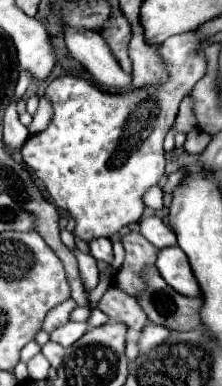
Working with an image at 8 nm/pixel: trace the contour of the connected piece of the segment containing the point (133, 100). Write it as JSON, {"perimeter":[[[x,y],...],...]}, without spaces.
{"perimeter":[[[187,31],[177,37],[169,37],[159,47],[161,61],[169,71],[169,79],[161,87],[149,85],[143,89],[111,95],[75,75],[61,75],[49,83],[47,99],[51,101],[53,117],[41,133],[31,135],[23,143],[21,153],[25,165],[45,185],[53,203],[77,221],[75,237],[81,237],[83,241],[91,241],[91,237],[111,237],[129,223],[137,223],[141,219],[145,211],[145,205],[141,205],[145,189],[157,185],[165,173],[163,139],[177,117],[179,103],[205,75],[205,55],[197,51],[199,43],[201,39],[193,31]]]}

